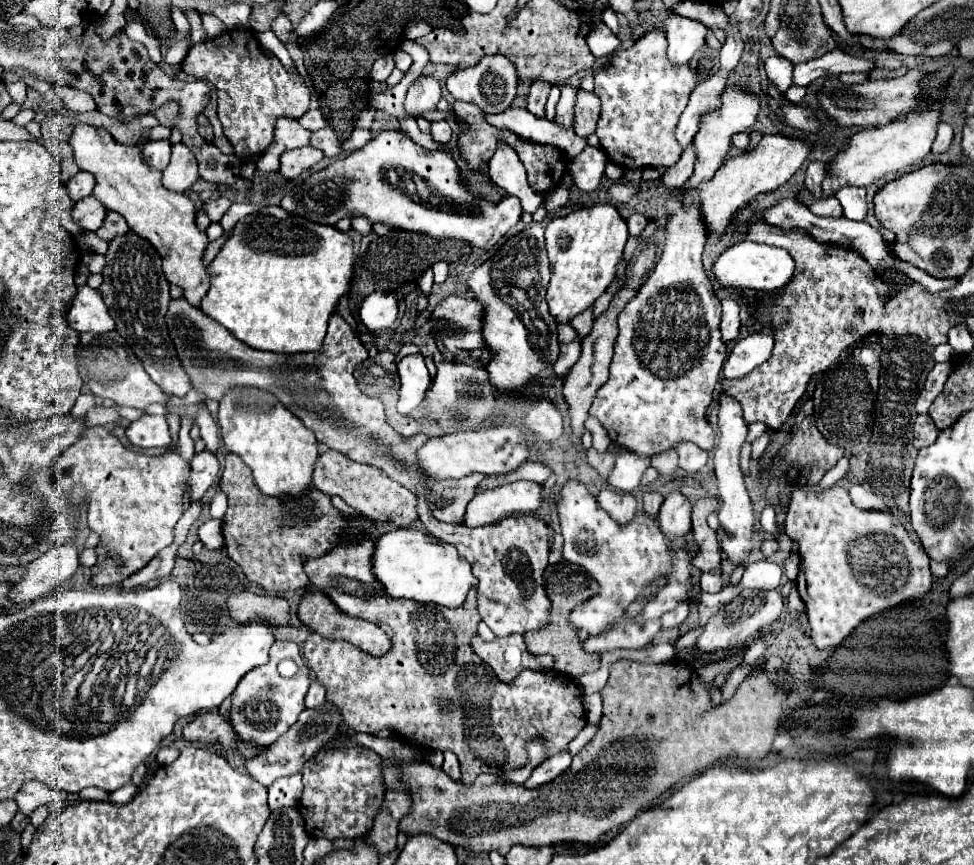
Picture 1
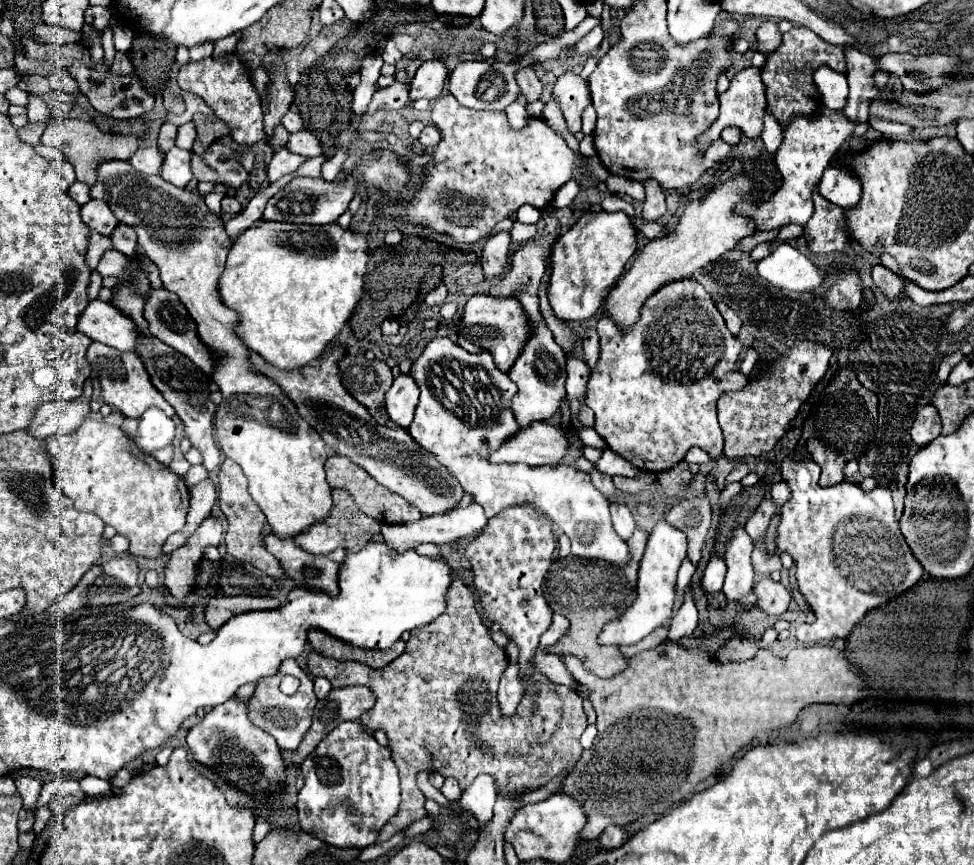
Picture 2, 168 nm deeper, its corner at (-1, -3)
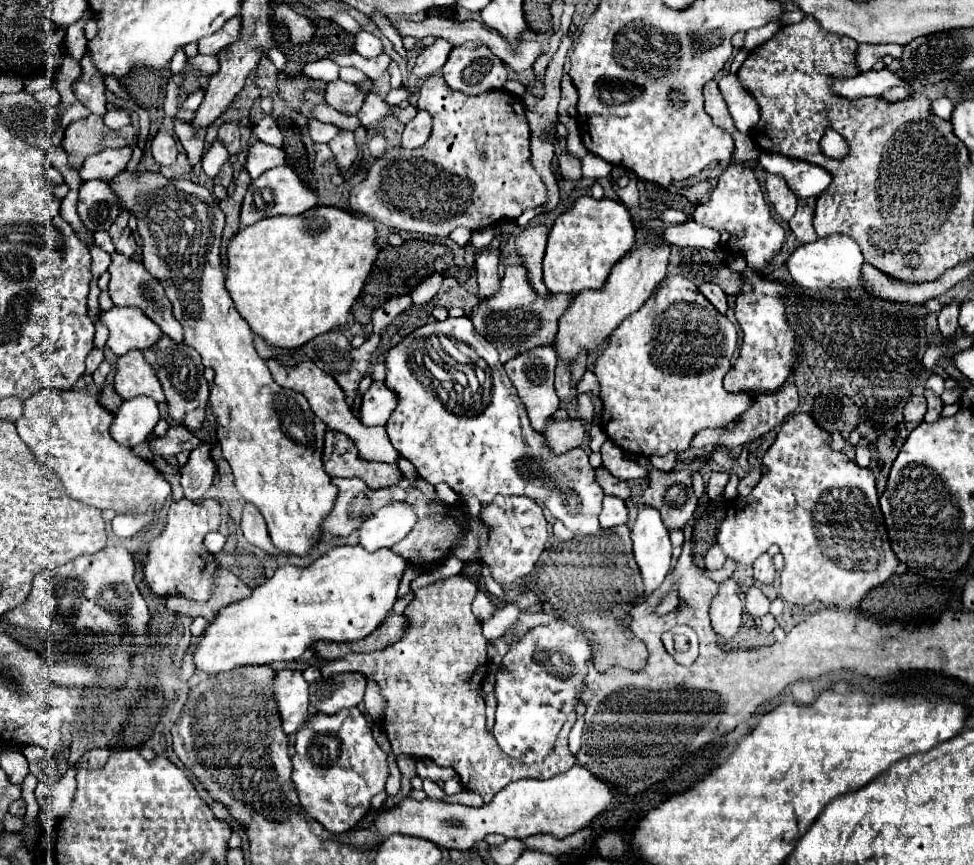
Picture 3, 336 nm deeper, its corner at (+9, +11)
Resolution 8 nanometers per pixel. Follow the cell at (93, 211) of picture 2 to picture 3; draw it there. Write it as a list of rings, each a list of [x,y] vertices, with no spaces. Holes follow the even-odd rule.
[[[92,179],[82,183],[78,197],[78,215],[90,233],[108,231],[118,213],[120,201],[106,181]]]

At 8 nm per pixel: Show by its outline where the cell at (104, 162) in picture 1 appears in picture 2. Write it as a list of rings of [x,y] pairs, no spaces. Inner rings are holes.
[[[116,159],[116,161],[100,163],[100,167],[96,167],[96,175],[98,179],[96,179],[96,185],[92,187],[92,199],[100,199],[100,197],[106,199],[108,205],[112,207],[112,213],[118,217],[118,221],[130,225],[136,231],[138,247],[160,269],[160,279],[164,283],[164,289],[174,291],[180,297],[180,301],[184,303],[192,319],[198,323],[200,339],[222,357],[222,361],[216,365],[216,371],[212,373],[212,381],[220,387],[220,393],[224,399],[222,401],[224,407],[216,411],[216,437],[218,437],[220,451],[242,467],[248,479],[248,489],[252,499],[260,505],[262,513],[268,519],[268,525],[280,539],[294,537],[306,531],[312,523],[316,523],[318,519],[324,519],[332,509],[330,485],[326,483],[326,475],[324,475],[324,463],[328,457],[326,445],[322,437],[316,431],[312,431],[312,427],[308,427],[304,419],[300,419],[294,403],[284,395],[284,391],[272,379],[264,377],[252,367],[252,363],[248,361],[248,349],[244,349],[246,345],[234,333],[238,315],[232,309],[224,307],[218,295],[218,277],[224,271],[224,261],[232,245],[232,239],[226,237],[224,233],[224,223],[220,223],[208,211],[204,199],[198,193],[178,189],[166,183],[164,179],[160,179],[160,175],[152,175],[152,177],[140,175],[132,171],[132,165],[128,161]]]

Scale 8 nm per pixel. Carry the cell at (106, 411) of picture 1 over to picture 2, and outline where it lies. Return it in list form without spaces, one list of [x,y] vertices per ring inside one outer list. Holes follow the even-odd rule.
[[[80,397],[74,403],[50,401],[38,407],[28,431],[38,439],[46,439],[56,431],[60,433],[76,431],[88,417],[90,417],[90,405],[86,403],[86,397]]]

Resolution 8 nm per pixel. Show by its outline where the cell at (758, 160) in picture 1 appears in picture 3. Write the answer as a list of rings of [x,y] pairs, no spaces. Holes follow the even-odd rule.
[[[648,235],[648,241],[638,249],[630,251],[618,265],[614,265],[606,287],[600,291],[584,291],[574,297],[574,303],[568,307],[568,311],[560,317],[560,329],[554,341],[556,355],[558,359],[570,363],[574,361],[580,351],[592,353],[598,351],[598,347],[610,337],[610,333],[626,319],[632,315],[656,289],[656,285],[666,277],[666,267],[668,267],[668,257],[670,257],[670,247],[652,247],[652,241],[656,237]]]

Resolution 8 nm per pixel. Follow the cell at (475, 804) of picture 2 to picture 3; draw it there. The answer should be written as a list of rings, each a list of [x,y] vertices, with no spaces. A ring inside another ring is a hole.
[[[418,759],[416,761],[416,773],[420,779],[430,779],[430,781],[446,781],[450,777],[454,777],[454,769],[442,769],[438,765],[434,765],[434,761],[426,761],[426,759]]]

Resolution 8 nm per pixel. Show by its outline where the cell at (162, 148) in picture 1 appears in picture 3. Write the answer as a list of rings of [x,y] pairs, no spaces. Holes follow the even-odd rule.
[[[130,147],[122,149],[104,149],[102,153],[90,155],[84,159],[84,165],[80,165],[80,177],[84,181],[88,179],[106,179],[112,181],[120,171],[126,169],[126,163],[132,157]]]

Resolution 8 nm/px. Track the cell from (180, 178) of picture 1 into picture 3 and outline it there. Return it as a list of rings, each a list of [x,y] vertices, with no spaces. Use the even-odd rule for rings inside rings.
[[[158,131],[158,135],[152,139],[150,151],[152,151],[152,157],[158,165],[172,165],[178,155],[178,147],[176,147],[174,137],[164,131]]]

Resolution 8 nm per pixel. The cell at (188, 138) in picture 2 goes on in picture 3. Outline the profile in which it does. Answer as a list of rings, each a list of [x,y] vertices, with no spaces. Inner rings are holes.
[[[196,89],[196,91],[192,91],[192,93],[186,97],[186,101],[184,101],[184,109],[196,113],[198,105],[202,103],[202,97],[204,97],[204,89]]]

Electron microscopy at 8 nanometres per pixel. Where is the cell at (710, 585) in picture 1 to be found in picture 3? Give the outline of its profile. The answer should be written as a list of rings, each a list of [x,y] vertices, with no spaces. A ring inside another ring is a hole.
[[[712,545],[708,555],[704,557],[706,569],[720,569],[724,565],[724,561],[726,561],[726,555],[724,555],[724,551],[718,545]]]

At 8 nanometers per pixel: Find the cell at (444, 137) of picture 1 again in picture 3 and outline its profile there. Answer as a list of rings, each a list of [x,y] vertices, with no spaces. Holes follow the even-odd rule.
[[[418,111],[418,115],[404,129],[402,147],[406,147],[406,149],[422,147],[428,141],[428,137],[430,137],[430,129],[432,129],[432,117],[430,117],[430,113]]]

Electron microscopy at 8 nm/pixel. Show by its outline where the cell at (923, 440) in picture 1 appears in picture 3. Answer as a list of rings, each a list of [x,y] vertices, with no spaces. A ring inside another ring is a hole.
[[[914,395],[904,407],[904,419],[906,421],[916,421],[920,423],[926,413],[926,397],[924,395]]]

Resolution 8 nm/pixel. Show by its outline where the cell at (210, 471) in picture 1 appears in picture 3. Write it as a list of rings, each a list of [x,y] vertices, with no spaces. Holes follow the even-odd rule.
[[[162,337],[154,347],[144,351],[144,357],[156,369],[156,375],[158,375],[162,389],[166,393],[166,399],[168,399],[168,413],[174,419],[174,423],[184,425],[190,431],[198,429],[204,421],[208,393],[210,393],[208,383],[204,379],[204,365],[202,365],[198,353],[184,343],[176,345],[176,343],[172,343],[170,337]]]

